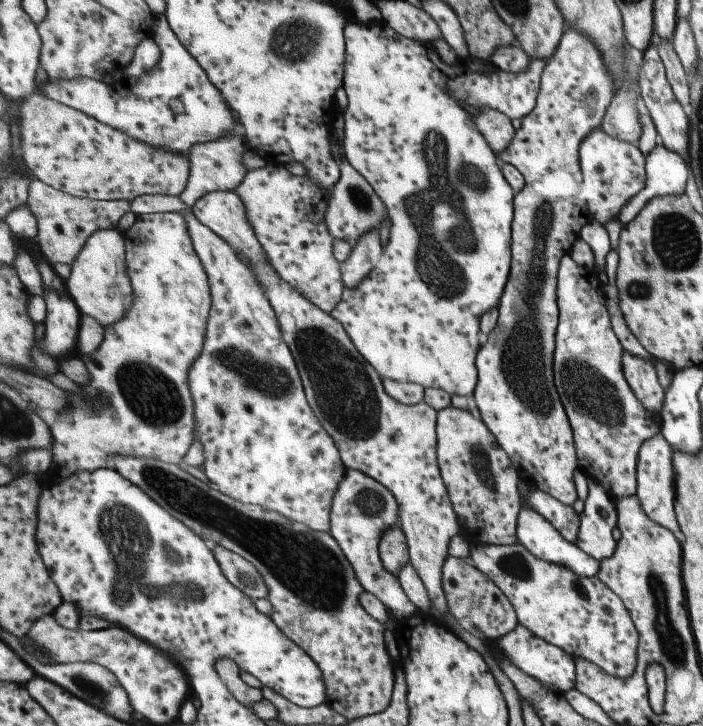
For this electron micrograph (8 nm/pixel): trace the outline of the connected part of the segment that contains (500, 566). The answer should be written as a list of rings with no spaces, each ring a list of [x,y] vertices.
[[[521,543],[512,545],[470,545],[469,559],[481,572],[487,574],[499,585],[517,611],[520,624],[531,632],[541,636],[543,640],[565,649],[575,659],[586,659],[594,662],[607,673],[610,678],[625,680],[636,670],[636,648],[639,633],[632,618],[620,597],[610,589],[598,575],[585,578],[567,568],[565,564],[555,564],[537,558]]]

